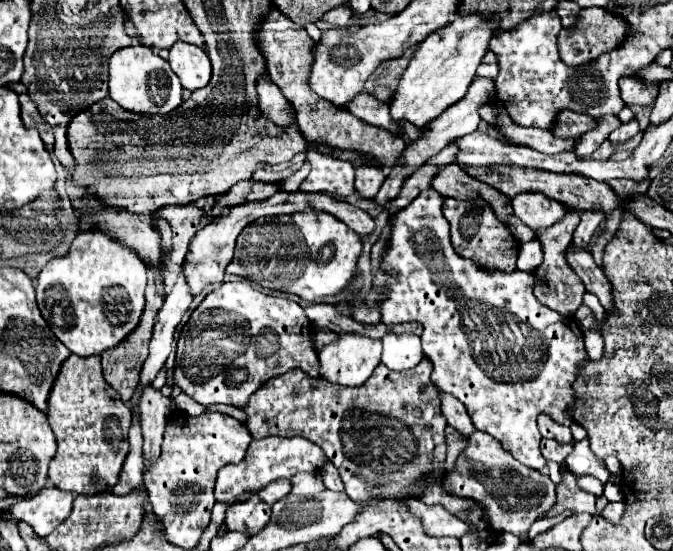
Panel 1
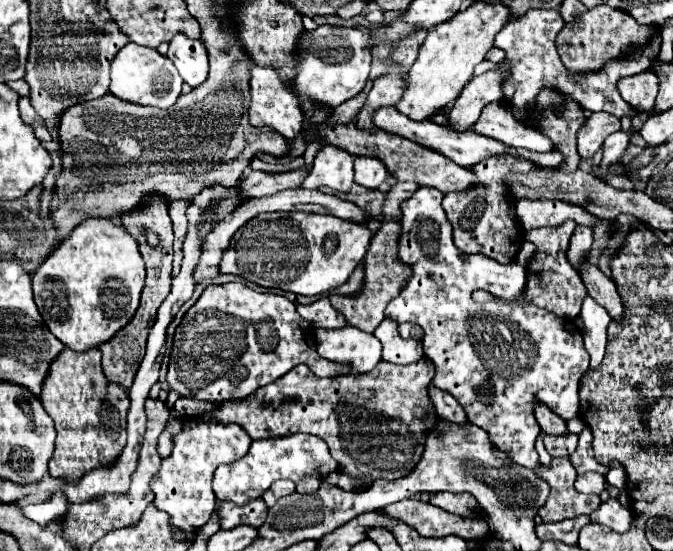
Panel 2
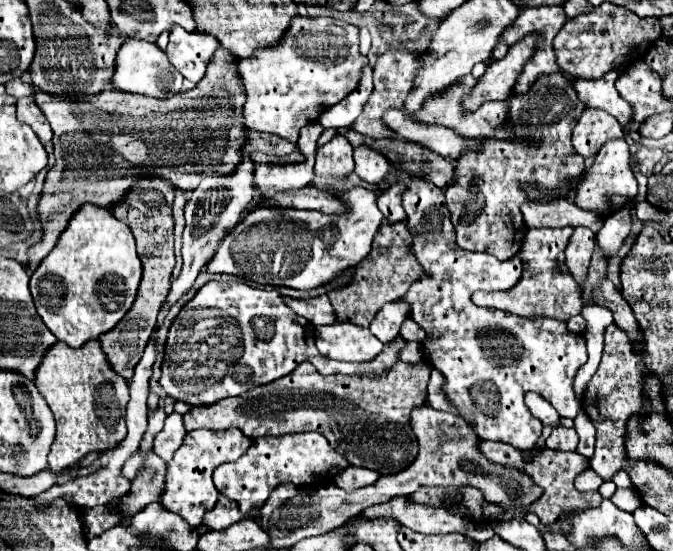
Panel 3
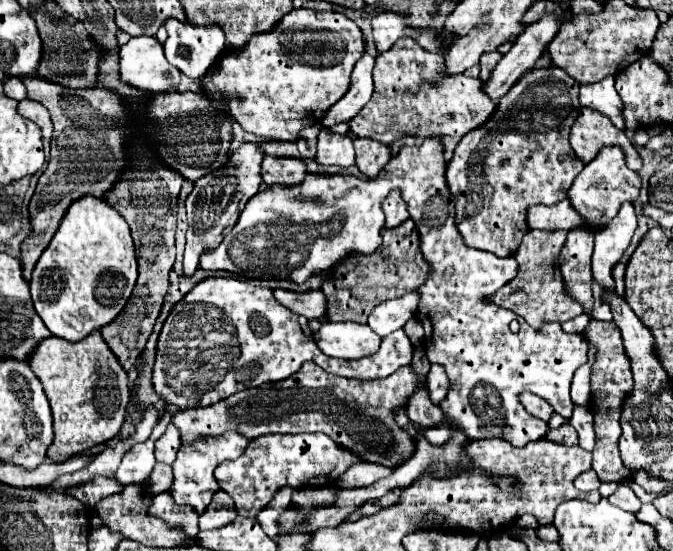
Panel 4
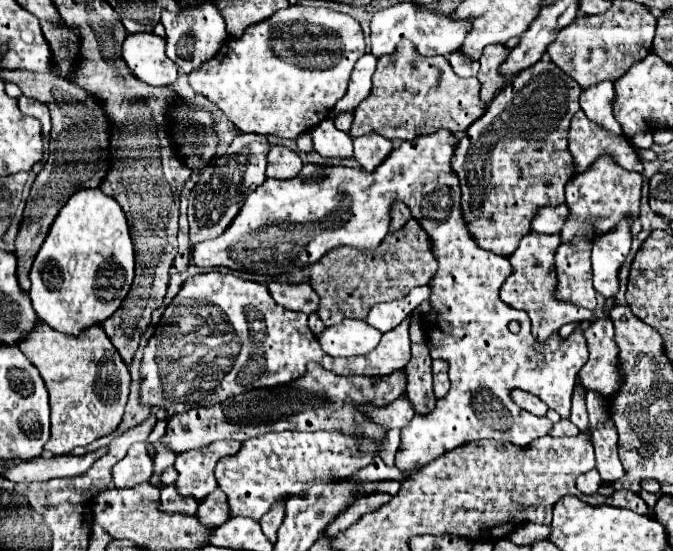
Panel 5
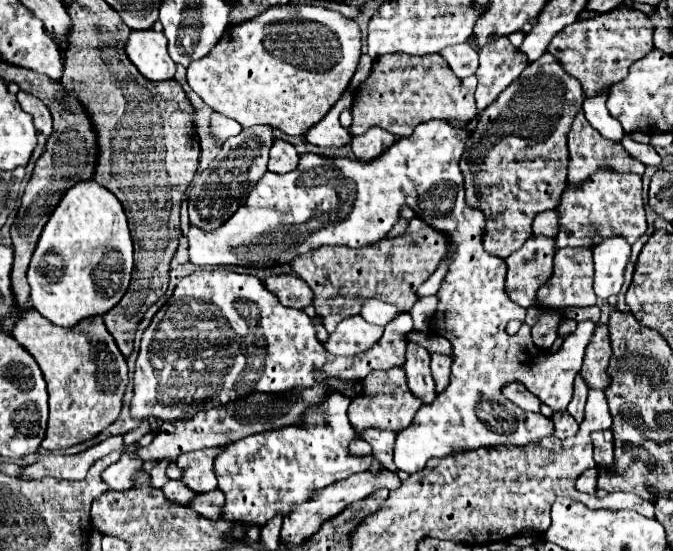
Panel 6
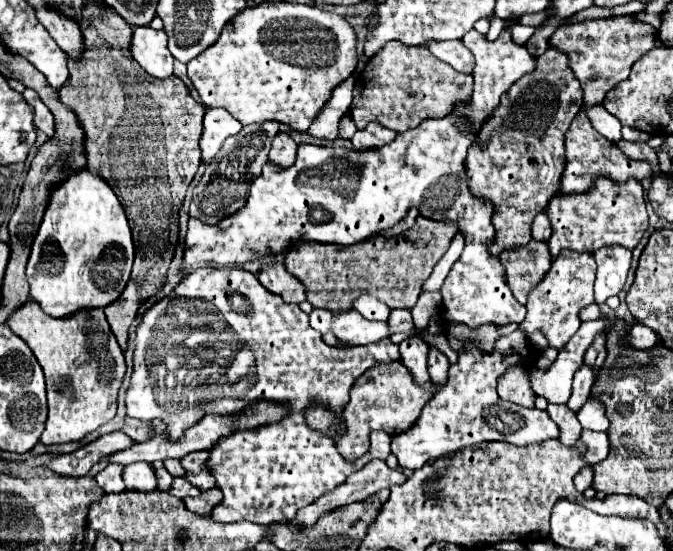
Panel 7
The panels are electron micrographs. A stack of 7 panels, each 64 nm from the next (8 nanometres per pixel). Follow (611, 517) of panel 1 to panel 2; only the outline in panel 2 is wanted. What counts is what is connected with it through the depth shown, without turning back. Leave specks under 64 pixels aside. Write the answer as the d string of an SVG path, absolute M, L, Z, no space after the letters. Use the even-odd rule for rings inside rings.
M610 498L610 500L602 502L600 508L590 514L590 522L608 526L614 532L628 532L630 524L632 524L632 512L628 508L624 508L622 504L618 504L618 500Z

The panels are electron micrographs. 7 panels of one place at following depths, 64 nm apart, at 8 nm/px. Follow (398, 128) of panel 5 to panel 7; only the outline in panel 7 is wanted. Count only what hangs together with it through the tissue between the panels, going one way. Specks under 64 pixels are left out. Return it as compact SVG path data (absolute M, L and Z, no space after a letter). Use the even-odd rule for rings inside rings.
M390 40L368 60L368 68L358 76L352 94L350 116L358 130L378 120L394 132L406 132L426 118L446 116L458 100L468 100L472 94L472 76L456 72L450 64L432 56L424 46L406 46L398 40Z

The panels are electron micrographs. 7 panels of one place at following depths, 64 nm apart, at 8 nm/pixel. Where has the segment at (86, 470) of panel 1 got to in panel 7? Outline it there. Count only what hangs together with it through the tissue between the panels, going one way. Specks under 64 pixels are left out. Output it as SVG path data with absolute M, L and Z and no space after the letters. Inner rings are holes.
M28 300L8 316L8 326L32 348L46 374L48 420L46 430L42 432L42 444L82 440L88 432L116 416L116 394L122 384L126 364L124 352L110 330L104 308L78 310L72 316L56 320L46 314L38 302Z

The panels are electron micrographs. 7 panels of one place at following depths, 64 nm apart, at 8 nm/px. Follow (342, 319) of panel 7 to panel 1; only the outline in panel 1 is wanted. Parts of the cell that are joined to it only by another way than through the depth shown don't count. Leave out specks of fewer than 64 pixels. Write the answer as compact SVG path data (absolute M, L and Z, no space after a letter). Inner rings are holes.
M342 332L320 350L320 376L336 384L364 384L380 364L382 344L356 332Z

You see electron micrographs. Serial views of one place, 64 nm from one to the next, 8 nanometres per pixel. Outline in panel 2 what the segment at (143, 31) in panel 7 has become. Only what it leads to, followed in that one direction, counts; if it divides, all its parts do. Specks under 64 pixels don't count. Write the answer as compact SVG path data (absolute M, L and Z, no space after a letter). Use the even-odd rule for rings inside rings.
M128 42L114 58L112 62L112 82L110 82L110 92L118 98L124 98L134 104L148 104L148 106L158 106L158 108L168 108L176 102L180 96L182 88L182 78L176 72L176 66L162 56L158 50L140 46L134 42Z

